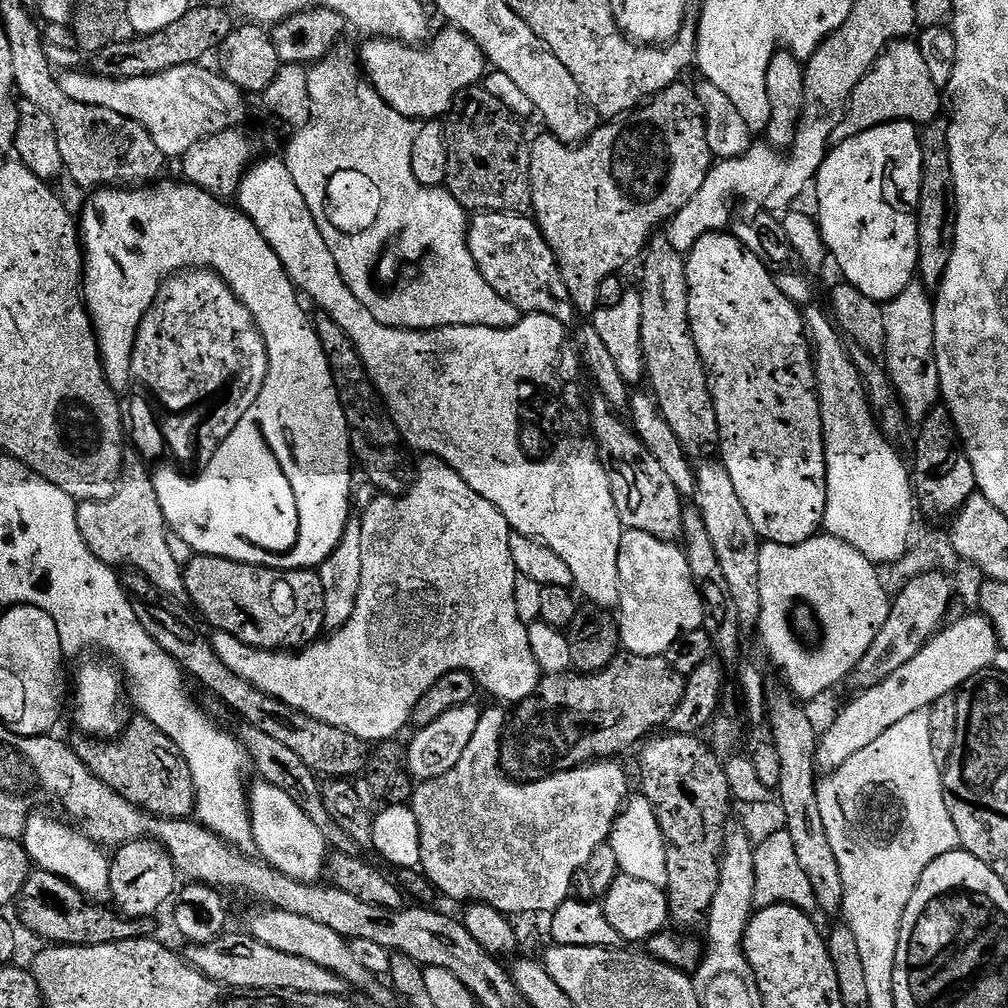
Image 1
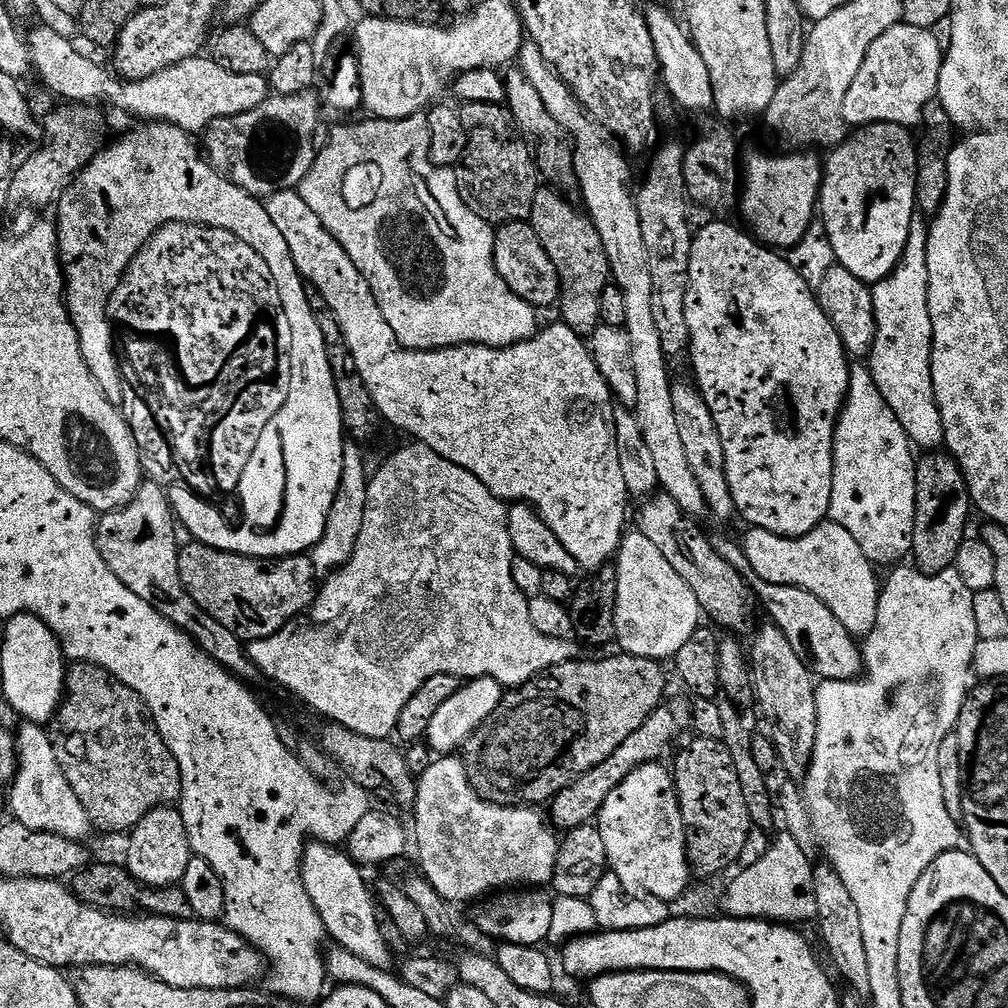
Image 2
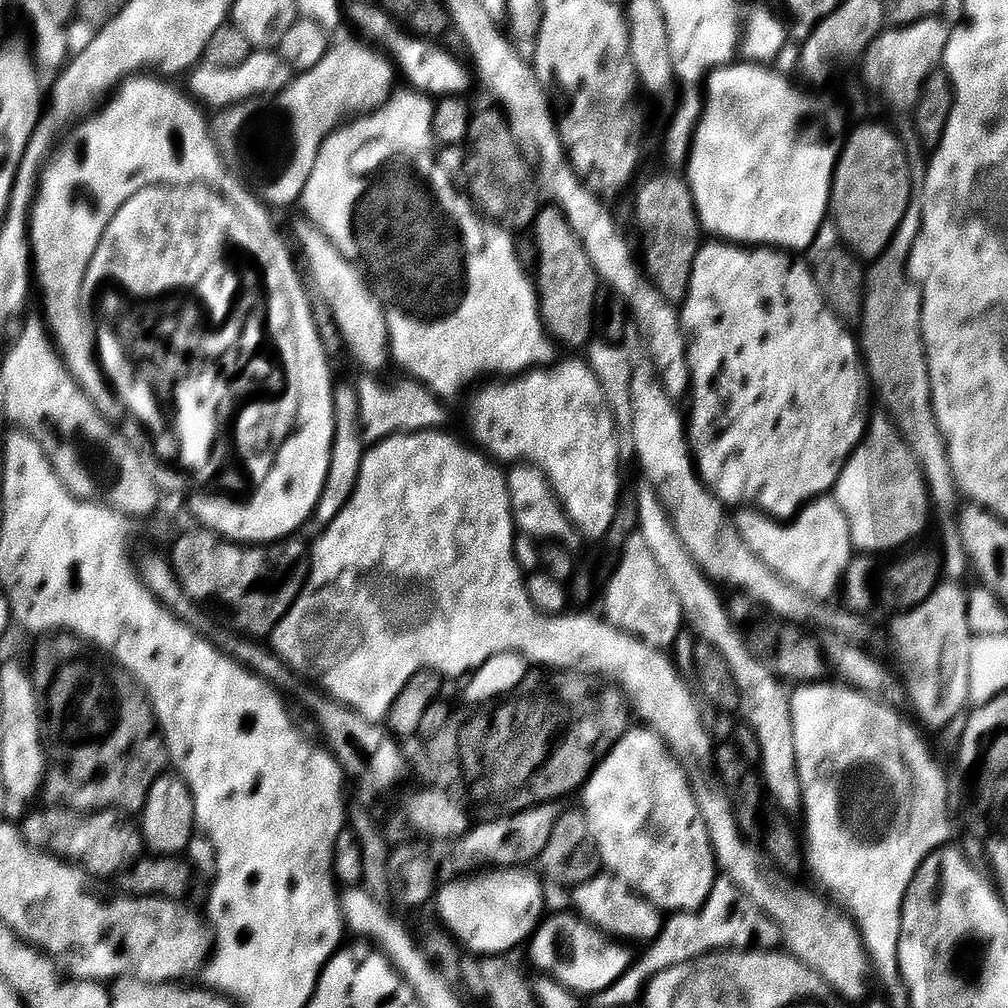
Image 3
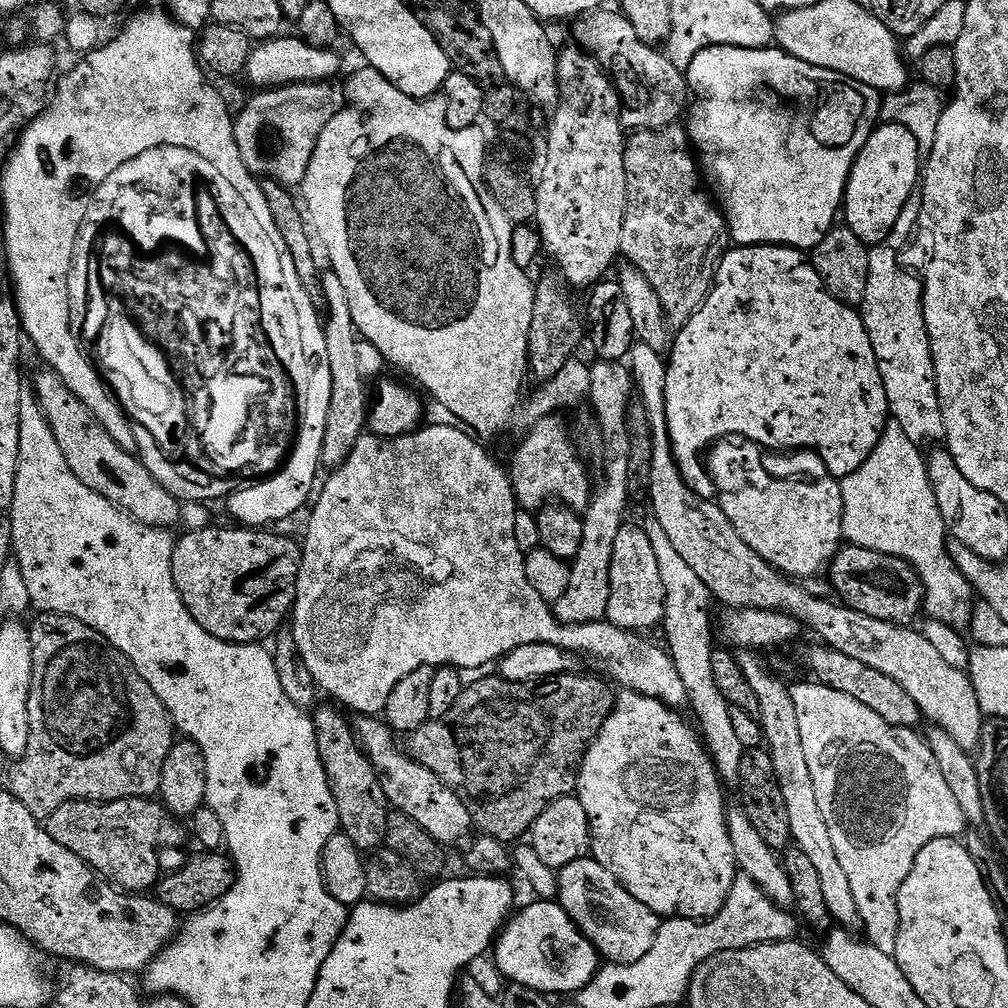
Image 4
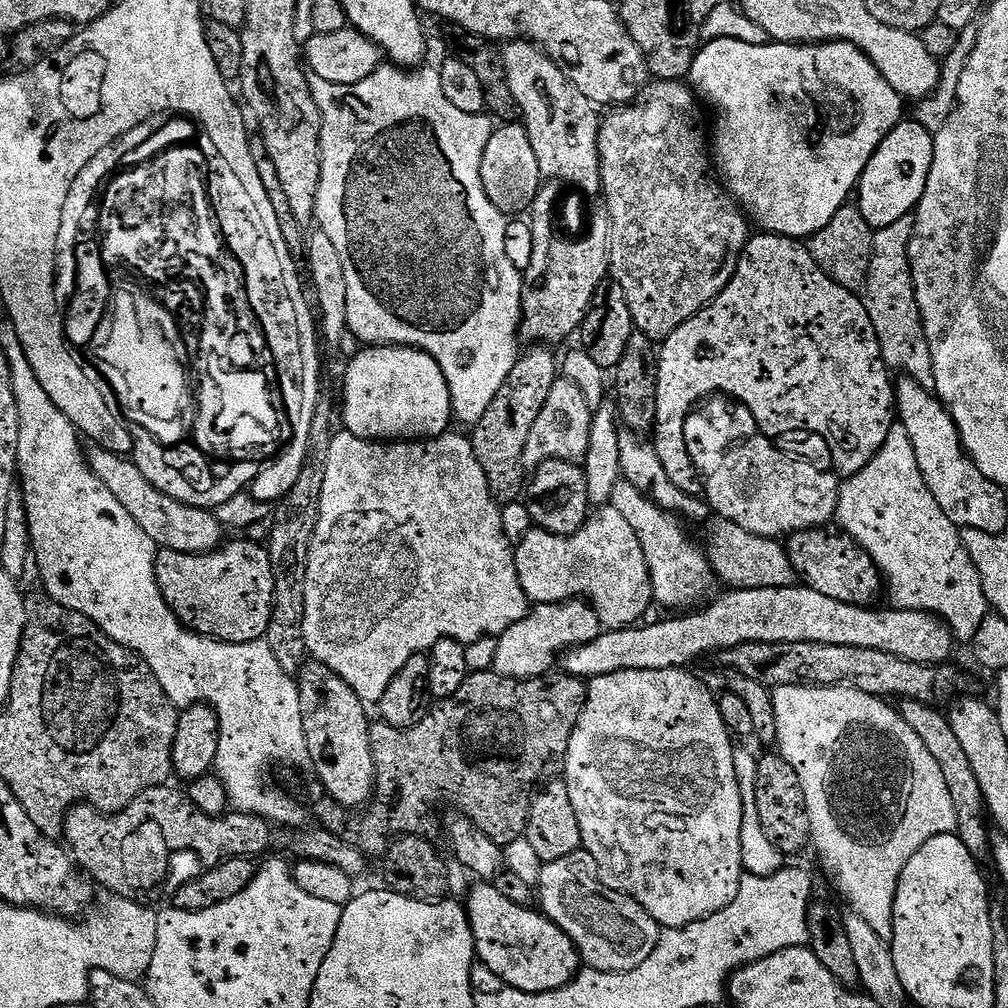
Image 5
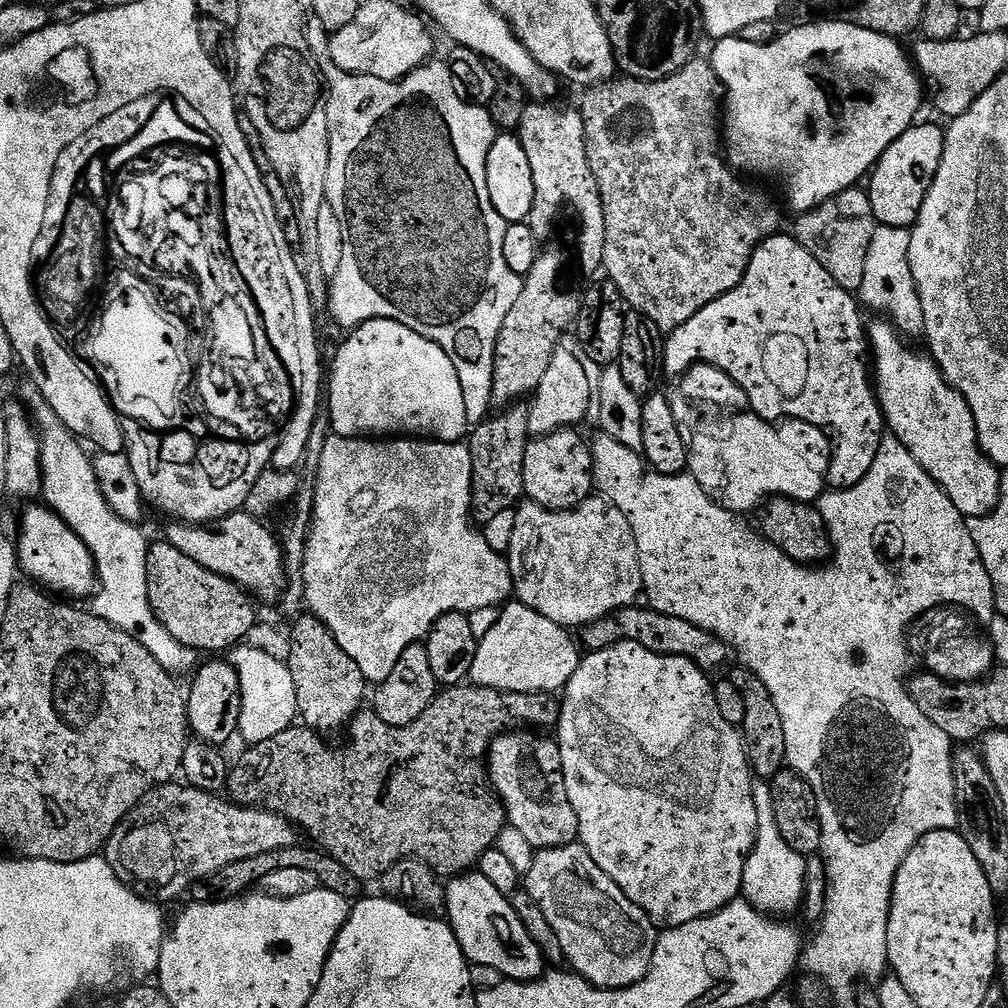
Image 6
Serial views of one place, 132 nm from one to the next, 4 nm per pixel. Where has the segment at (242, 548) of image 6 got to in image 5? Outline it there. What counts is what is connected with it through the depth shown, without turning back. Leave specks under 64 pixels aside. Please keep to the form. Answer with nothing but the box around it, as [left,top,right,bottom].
[86,447,226,552]

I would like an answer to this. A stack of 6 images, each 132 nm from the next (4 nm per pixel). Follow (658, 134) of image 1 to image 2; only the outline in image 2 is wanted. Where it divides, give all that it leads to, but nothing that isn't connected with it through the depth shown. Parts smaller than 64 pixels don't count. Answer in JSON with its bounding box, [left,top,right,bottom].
[530,187,612,338]

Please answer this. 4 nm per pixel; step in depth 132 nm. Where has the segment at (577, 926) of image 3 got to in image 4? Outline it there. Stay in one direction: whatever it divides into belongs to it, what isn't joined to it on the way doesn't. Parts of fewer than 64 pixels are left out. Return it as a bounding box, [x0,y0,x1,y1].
[494,900,602,994]

